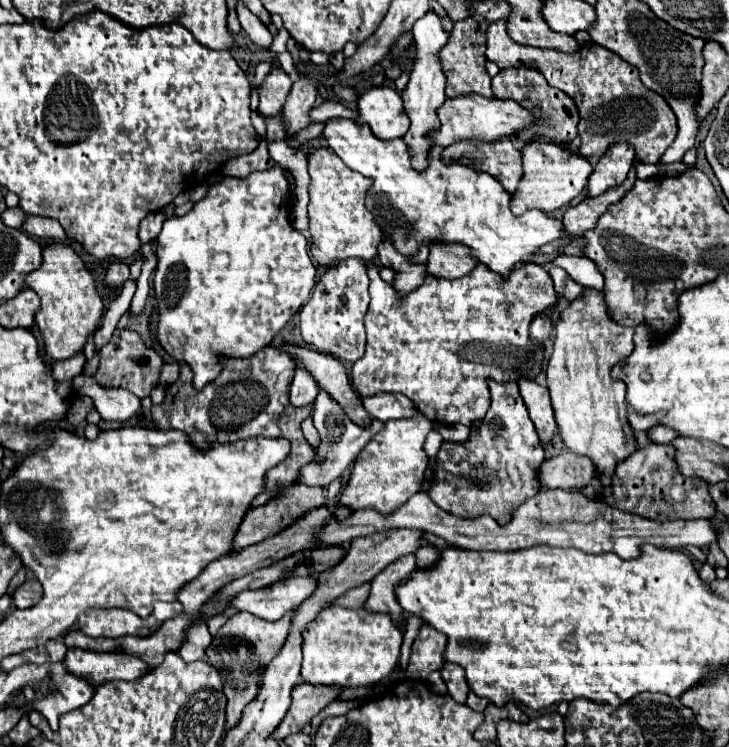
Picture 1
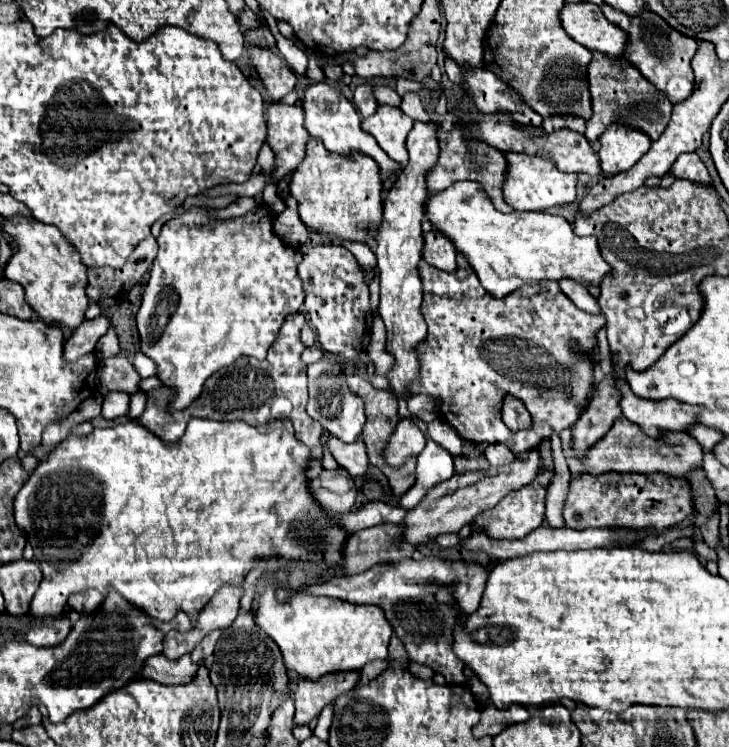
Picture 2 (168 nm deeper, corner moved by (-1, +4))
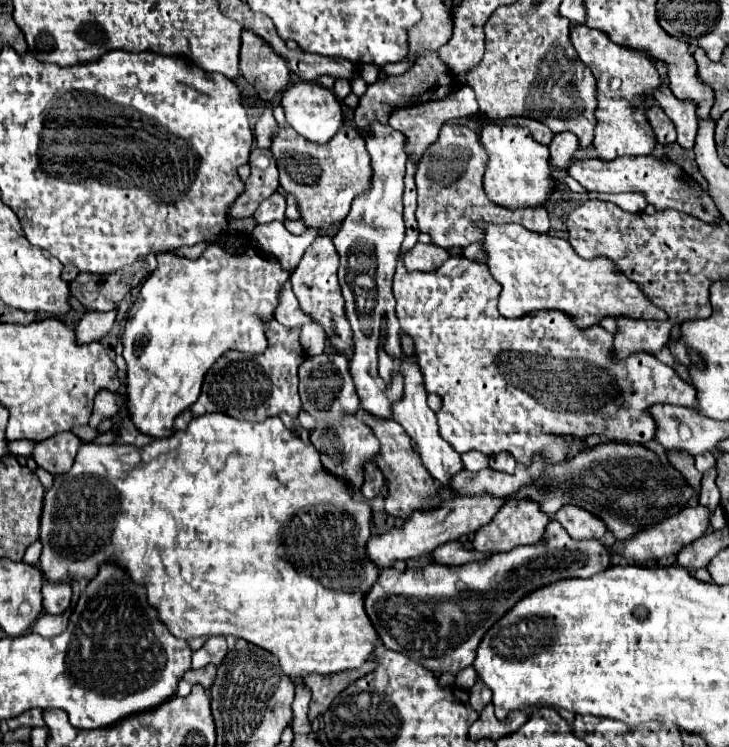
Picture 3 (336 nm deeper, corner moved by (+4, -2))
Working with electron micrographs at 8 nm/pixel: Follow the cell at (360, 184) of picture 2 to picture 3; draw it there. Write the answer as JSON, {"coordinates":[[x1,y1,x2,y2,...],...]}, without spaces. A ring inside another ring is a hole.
{"coordinates":[[343,123,343,127,335,133,335,139,323,147,303,139,289,125,279,125,271,139,271,153,279,163,279,183,287,193,293,193,299,199,301,219,307,227,341,223,351,209,351,201,365,193,371,185,371,165,363,135,359,135,359,129,347,123]]}

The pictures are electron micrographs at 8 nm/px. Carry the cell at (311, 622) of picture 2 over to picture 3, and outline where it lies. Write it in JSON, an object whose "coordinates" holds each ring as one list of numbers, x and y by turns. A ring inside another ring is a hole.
{"coordinates":[[211,413,211,415,201,415,201,417,195,417,191,419,191,423,187,425,185,431,175,431,169,439,157,439,157,441,151,441,147,447,131,447,131,445,93,445,93,443,83,443,79,447,79,453,77,453,77,459,71,467,71,471,67,475,59,475,55,477,53,481,53,487,45,493,45,503,43,503,43,515,41,515,41,543,43,543,43,553,41,553,41,571,45,575,45,579,49,581,71,581,71,579,77,579,81,581,81,585,87,583,87,579,93,579,97,575,97,567,107,561,107,559,115,559,117,563,121,563,127,573,131,575,131,579,135,583,143,583,147,587,147,599,153,607,157,607,159,611,159,617,161,621,169,627,169,631,179,637,179,639,191,639,191,637,213,637,213,635,233,635,237,639,245,639,247,643,253,643,269,653,273,653,279,663,281,663,281,669,285,675,289,675,291,679,299,679,299,677,305,677,309,673,321,673,321,675,331,675,331,673,339,673,339,671,347,671,347,669,357,669,361,667,367,659,371,659,373,655,373,641,377,639,377,633,375,633,375,627,373,623,369,621,367,613,365,613,365,607,363,607,363,595,367,595,367,591,373,587,373,583,377,581,379,577,379,567,367,557,367,551,365,551,365,545,371,537,371,507,367,501,355,501,353,499,353,489,349,487,349,483,345,479,339,479,337,475,331,475,323,465,321,465,321,459,319,459,319,451,315,451,313,445,309,443,303,443,299,439,299,435,295,435,291,429,287,429,283,425,281,419,277,417,271,417,263,423,251,423,251,421,237,421,237,419,231,419,223,413]]}

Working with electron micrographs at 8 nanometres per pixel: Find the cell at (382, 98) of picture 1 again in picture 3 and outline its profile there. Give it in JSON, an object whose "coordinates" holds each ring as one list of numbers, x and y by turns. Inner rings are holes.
{"coordinates":[[373,123,373,135,367,135,367,151,371,157,371,187,355,203,347,219,341,223,333,243,339,253,339,283,345,299,345,315,351,323,355,347,351,357,351,377,355,381,361,409,371,411,371,415,379,415,379,419,391,419,391,403,403,395,403,379,393,379,391,383,383,383,379,379,377,359,379,359,379,343,391,351,391,355,401,353,399,335,401,327,395,317,395,297,391,293,391,283,397,267,397,257,401,253,401,243,405,239,405,223,403,223,403,177,407,155,403,151,405,137,395,131,391,125]]}

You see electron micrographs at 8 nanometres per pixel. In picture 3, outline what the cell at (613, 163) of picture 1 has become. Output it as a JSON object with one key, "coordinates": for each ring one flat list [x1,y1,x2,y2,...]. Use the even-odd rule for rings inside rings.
{"coordinates":[[577,25,571,29,571,43,579,53,579,59,593,71,597,79,597,127,593,147,597,149,599,159,611,161,625,155,651,155,657,139,647,123,647,107,653,91,661,87,661,77,655,65,639,51,617,47,603,31,589,29,587,25]]}

